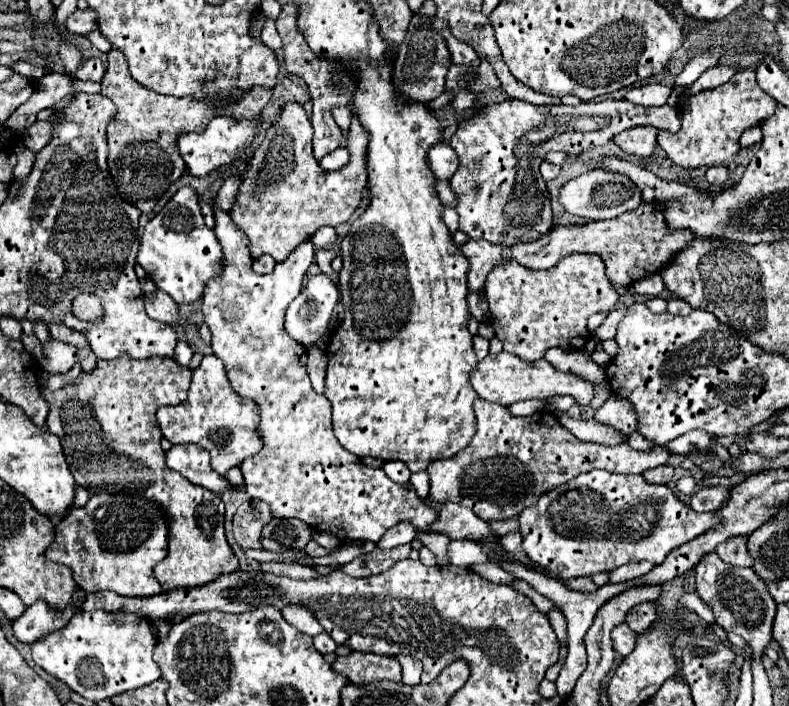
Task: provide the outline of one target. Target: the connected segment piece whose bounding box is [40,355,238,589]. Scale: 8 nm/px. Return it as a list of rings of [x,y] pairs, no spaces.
[[[120,355],[112,361],[98,361],[92,375],[82,373],[80,383],[74,387],[62,387],[60,391],[50,391],[42,387],[42,397],[50,405],[50,415],[46,419],[48,431],[58,435],[70,471],[80,487],[90,495],[100,493],[100,489],[122,495],[146,497],[158,503],[164,511],[168,525],[168,555],[154,567],[154,575],[162,589],[176,587],[196,587],[214,581],[222,573],[232,573],[238,569],[238,559],[232,553],[224,537],[224,503],[204,487],[188,483],[182,475],[176,475],[166,465],[166,451],[160,447],[160,427],[156,421],[156,409],[162,405],[184,403],[190,387],[190,369],[178,365],[172,357],[152,357],[146,361],[132,359],[130,355]]]

